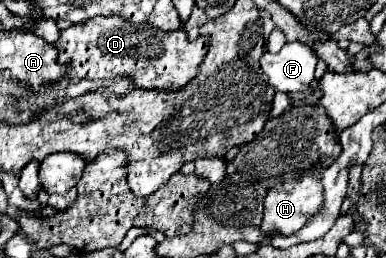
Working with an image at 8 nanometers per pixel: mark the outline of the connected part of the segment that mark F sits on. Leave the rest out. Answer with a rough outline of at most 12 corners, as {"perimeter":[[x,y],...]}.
{"perimeter":[[295,41],[263,53],[261,71],[275,91],[305,91],[317,55]]}

